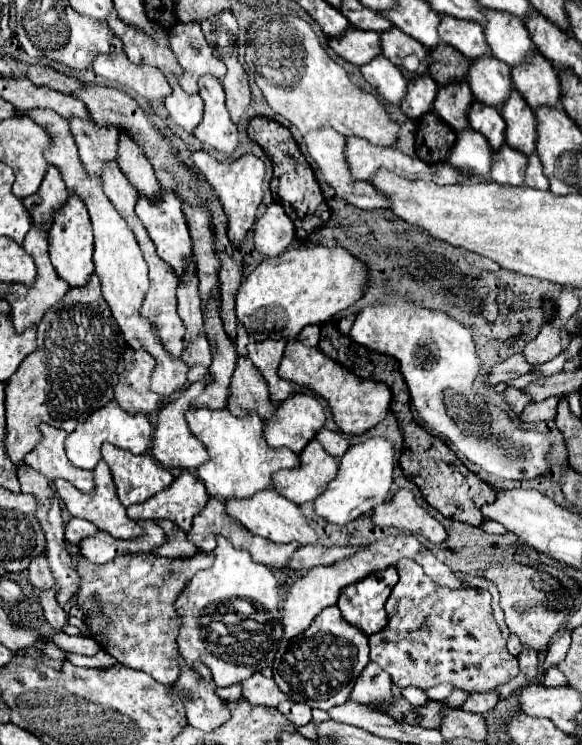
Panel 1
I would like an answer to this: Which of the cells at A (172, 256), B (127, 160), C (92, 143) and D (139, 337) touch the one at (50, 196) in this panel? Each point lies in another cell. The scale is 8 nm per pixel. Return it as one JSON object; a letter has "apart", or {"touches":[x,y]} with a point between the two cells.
{"A":"apart","B":"apart","C":"apart","D":{"touches":[61,177]}}

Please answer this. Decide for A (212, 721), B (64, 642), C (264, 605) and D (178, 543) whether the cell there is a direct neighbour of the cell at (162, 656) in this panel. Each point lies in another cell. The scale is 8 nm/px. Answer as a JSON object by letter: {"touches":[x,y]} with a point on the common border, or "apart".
{"A":{"touches":[177,668]},"B":{"touches":[95,641]},"C":{"touches":[178,596]},"D":{"touches":[175,558]}}

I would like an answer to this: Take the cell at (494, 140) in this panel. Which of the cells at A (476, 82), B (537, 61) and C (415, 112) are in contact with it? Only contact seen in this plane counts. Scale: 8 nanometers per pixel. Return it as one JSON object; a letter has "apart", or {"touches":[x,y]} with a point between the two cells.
{"A":{"touches":[486,104]},"B":"apart","C":"apart"}

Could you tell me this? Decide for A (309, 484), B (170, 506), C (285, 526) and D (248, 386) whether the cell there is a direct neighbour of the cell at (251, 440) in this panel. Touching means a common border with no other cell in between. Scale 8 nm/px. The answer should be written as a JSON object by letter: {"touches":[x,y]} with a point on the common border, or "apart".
{"A":{"touches":[286,469]},"B":{"touches":[204,486]},"C":{"touches":[250,496]},"D":{"touches":[245,415]}}

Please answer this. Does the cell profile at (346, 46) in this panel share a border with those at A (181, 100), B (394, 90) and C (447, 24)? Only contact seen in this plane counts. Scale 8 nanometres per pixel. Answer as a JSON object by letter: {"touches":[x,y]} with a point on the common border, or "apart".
{"A":"apart","B":{"touches":[370,60]},"C":"apart"}

